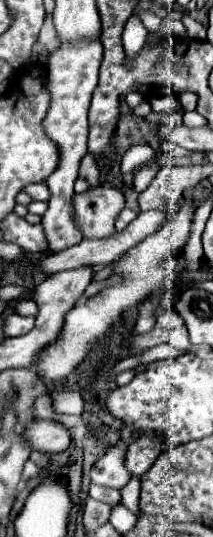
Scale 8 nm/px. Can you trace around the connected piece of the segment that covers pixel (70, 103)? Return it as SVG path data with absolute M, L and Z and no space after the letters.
M80 38L80 42L64 44L58 52L48 58L48 76L50 76L50 94L52 104L44 120L44 128L54 142L60 146L60 164L58 170L46 180L52 198L48 202L48 212L42 216L42 226L48 236L48 250L60 252L70 248L82 240L82 232L76 226L76 218L72 212L72 194L74 183L82 156L86 156L86 140L88 140L88 106L92 100L92 92L98 84L98 68L102 62L102 42L100 38Z

